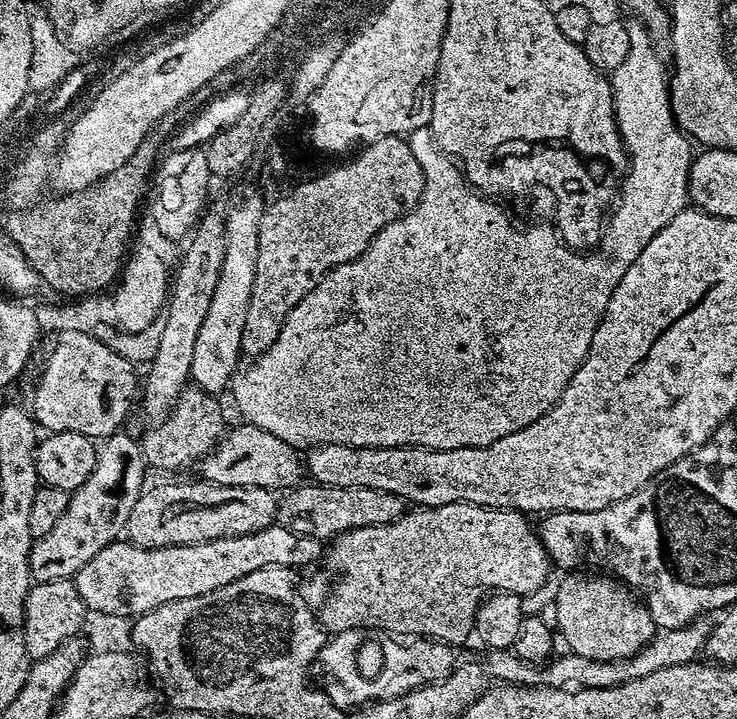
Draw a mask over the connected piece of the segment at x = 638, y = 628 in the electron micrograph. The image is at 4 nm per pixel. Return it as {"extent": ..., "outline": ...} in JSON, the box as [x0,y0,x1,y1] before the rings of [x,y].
{"extent":[555,570,654,660],"outline":[[[568,570],[568,571],[565,571],[561,576],[564,576],[564,577],[562,577],[561,580],[558,581],[556,584],[556,624],[557,625],[555,624],[555,627],[558,629],[558,632],[559,632],[558,627],[560,627],[560,632],[562,635],[564,635],[565,642],[568,643],[568,645],[566,645],[567,651],[573,652],[574,654],[578,654],[582,658],[594,658],[595,660],[621,660],[621,658],[624,656],[631,656],[632,653],[635,652],[636,649],[639,648],[641,644],[647,643],[648,640],[652,638],[654,634],[654,625],[653,625],[652,619],[650,618],[650,614],[648,613],[648,609],[644,607],[643,603],[641,603],[641,601],[637,599],[637,597],[633,595],[633,593],[629,591],[629,589],[625,587],[625,585],[617,582],[615,579],[613,579],[611,575],[589,574],[587,571],[584,571],[584,570]]]}

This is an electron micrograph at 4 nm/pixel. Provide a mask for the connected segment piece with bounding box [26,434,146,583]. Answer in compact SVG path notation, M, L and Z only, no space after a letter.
M113 434L96 448L94 470L67 497L68 505L59 509L58 515L50 523L43 535L37 535L32 541L32 553L27 553L26 564L32 567L32 580L35 583L48 583L54 580L66 580L75 575L80 567L110 543L113 543L112 523L116 520L116 511L120 508L120 495L124 492L128 480L140 472L146 460L140 457L140 448L128 436Z

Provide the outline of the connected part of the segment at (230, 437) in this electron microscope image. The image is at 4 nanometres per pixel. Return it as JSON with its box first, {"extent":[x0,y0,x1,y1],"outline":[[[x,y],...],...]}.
{"extent":[199,422,297,490],"outline":[[[240,422],[237,428],[229,427],[220,436],[211,449],[203,453],[199,461],[200,472],[205,481],[218,486],[231,488],[267,488],[269,490],[287,490],[297,483],[296,456],[297,449],[291,444],[274,438],[266,430],[247,422]]]}

